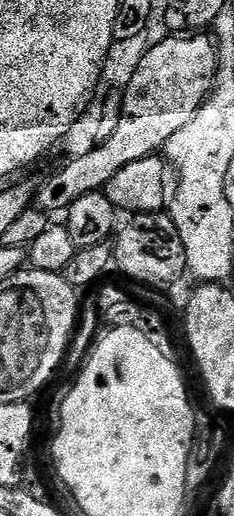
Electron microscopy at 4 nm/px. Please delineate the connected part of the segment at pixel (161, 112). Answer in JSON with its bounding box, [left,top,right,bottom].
[34,32,216,216]

